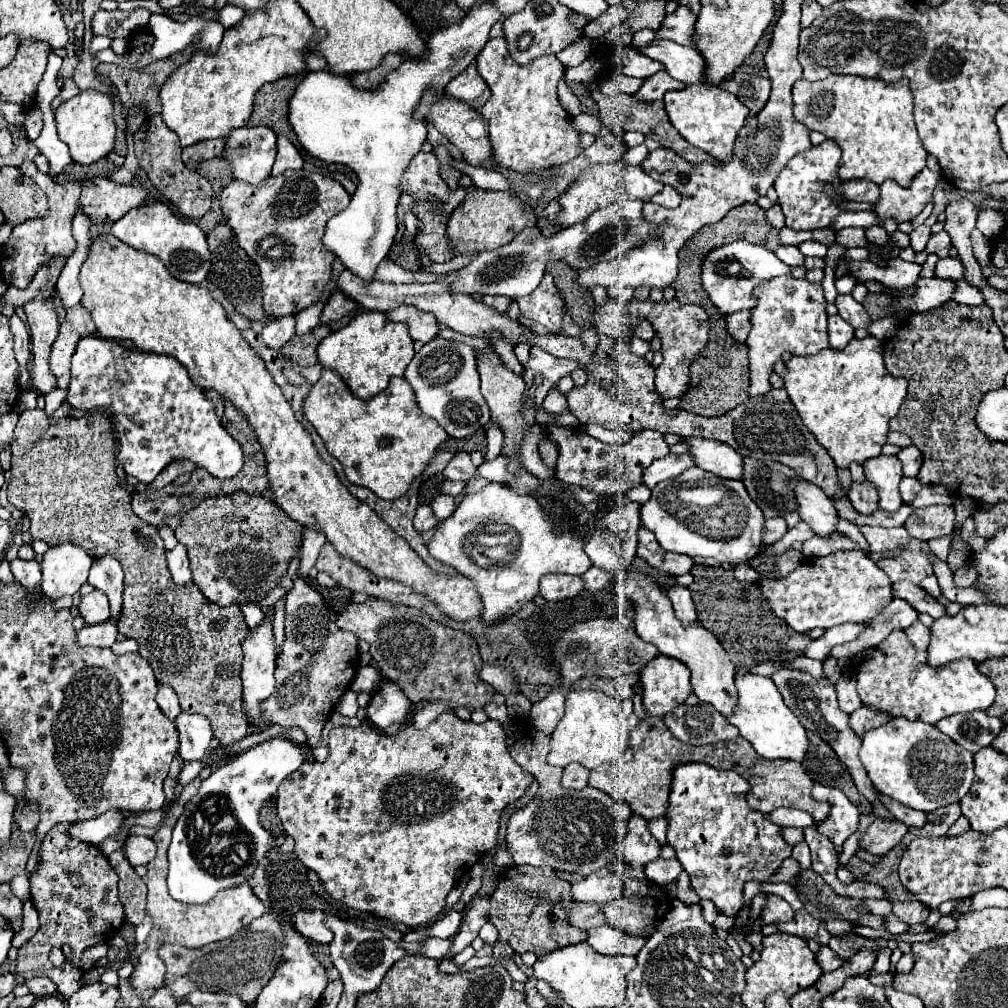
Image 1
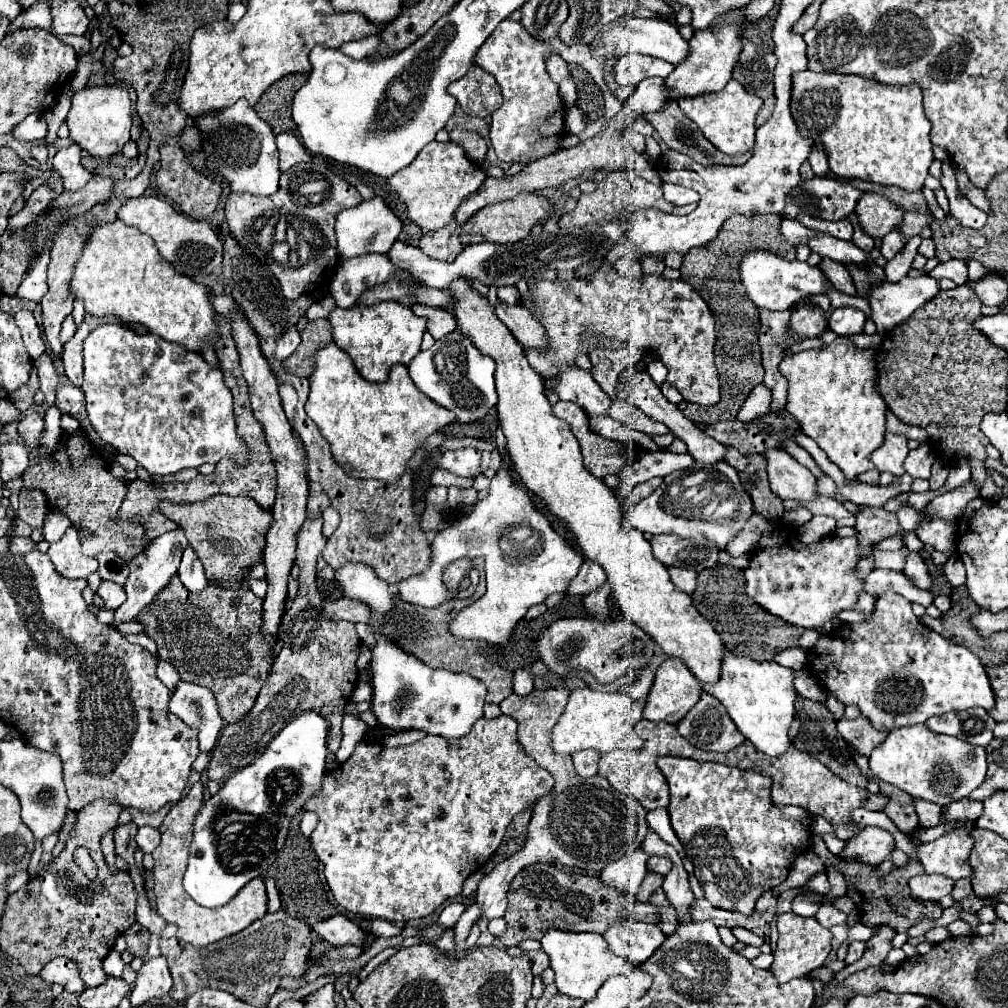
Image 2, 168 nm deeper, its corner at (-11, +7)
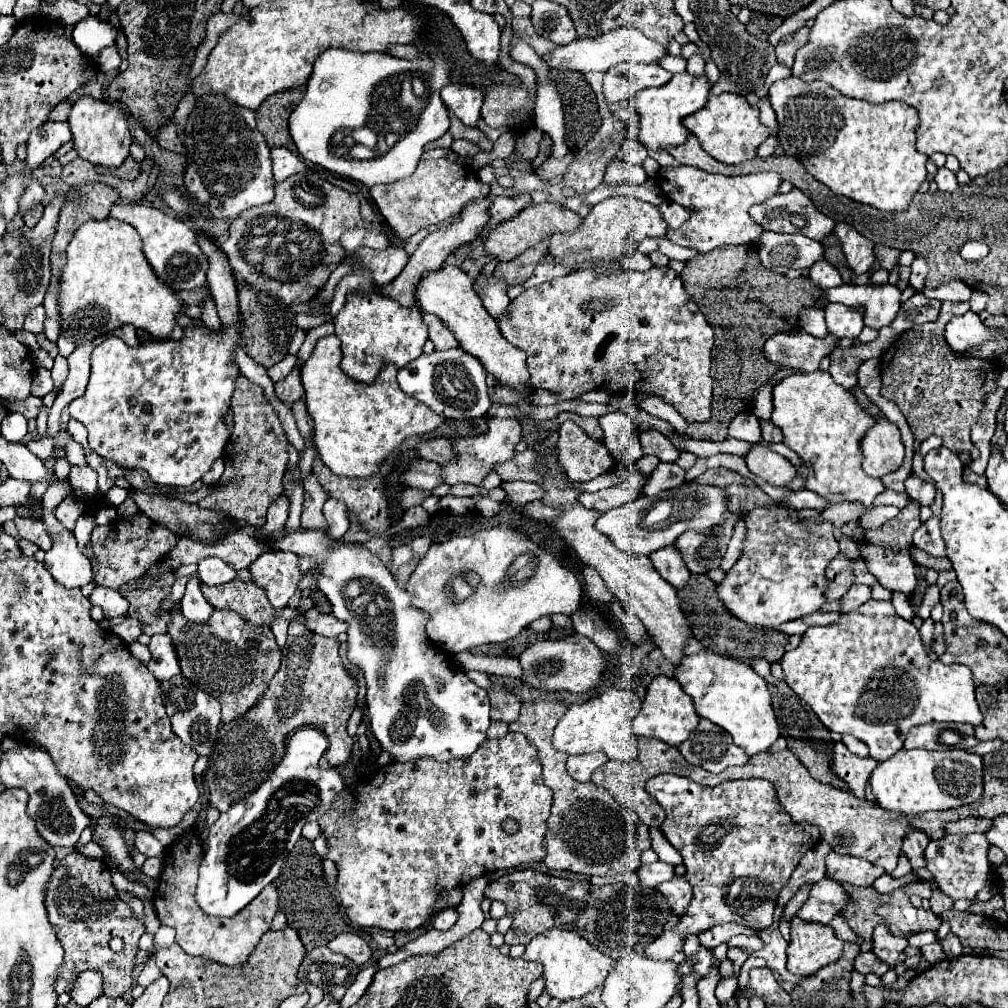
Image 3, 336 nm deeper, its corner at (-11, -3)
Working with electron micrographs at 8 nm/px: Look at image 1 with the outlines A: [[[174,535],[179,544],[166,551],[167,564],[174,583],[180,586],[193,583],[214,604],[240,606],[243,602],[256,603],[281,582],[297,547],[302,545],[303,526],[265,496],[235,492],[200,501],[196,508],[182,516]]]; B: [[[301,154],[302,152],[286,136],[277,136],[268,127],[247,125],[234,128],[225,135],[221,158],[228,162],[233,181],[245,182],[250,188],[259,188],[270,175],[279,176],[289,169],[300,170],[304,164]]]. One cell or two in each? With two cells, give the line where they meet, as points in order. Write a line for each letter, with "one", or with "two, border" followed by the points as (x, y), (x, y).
A: two, border (179, 543), (186, 550), (193, 582)
B: two, border (277, 136), (276, 152), (270, 171), (271, 174)

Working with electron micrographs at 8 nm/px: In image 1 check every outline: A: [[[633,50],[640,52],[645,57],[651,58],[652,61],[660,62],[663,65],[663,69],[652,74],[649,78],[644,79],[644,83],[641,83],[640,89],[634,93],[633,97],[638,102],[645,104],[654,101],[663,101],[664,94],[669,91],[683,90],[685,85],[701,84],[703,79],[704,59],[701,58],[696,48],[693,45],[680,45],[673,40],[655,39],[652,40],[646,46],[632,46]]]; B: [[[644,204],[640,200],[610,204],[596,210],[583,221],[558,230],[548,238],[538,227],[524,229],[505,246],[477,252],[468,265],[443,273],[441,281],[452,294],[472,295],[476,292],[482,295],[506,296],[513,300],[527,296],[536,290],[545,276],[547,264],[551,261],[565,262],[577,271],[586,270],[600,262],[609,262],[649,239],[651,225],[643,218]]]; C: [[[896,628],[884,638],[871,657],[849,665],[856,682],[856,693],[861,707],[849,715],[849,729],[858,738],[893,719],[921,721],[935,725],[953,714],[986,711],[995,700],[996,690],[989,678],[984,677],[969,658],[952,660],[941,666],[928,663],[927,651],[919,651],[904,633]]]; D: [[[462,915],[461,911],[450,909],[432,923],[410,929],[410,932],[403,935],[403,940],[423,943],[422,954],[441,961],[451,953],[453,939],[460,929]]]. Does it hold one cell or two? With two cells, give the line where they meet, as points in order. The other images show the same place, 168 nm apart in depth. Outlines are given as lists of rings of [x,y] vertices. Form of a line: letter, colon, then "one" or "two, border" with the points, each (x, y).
A: two, border (663, 68), (668, 74), (685, 84)
B: one
C: two, border (861, 707), (864, 706), (877, 712), (887, 713), (893, 718)
D: two, border (452, 939), (429, 937), (422, 942)

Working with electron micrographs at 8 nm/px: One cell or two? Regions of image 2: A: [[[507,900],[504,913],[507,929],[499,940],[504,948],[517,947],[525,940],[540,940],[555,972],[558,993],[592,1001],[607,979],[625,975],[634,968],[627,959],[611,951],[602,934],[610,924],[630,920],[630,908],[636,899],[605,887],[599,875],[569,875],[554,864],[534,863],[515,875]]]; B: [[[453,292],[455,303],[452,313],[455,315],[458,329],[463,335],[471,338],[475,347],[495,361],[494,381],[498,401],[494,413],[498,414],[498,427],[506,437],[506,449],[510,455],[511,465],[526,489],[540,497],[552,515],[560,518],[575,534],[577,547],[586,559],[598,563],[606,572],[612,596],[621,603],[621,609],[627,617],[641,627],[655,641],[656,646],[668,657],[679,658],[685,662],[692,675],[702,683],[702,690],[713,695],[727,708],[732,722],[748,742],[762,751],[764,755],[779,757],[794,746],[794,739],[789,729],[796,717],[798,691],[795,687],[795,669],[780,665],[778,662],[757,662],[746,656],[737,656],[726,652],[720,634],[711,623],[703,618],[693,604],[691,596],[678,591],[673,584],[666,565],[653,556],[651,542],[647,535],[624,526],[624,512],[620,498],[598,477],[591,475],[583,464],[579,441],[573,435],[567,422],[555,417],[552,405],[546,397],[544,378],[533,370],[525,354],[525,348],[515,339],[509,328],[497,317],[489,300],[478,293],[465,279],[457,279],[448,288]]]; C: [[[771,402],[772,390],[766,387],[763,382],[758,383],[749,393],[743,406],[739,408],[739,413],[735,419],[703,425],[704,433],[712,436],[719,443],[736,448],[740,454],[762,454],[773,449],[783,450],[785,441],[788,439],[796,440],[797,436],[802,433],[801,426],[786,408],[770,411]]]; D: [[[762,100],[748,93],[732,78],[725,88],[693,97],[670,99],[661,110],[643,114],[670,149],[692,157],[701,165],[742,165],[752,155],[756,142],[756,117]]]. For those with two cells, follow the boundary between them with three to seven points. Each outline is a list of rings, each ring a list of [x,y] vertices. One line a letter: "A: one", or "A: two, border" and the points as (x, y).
A: two, border (601, 934), (590, 931), (558, 930), (555, 927), (551, 927), (540, 939)
B: two, border (726, 652), (721, 659), (718, 680), (713, 683), (702, 684)
C: two, border (770, 411), (752, 421), (744, 422), (735, 418)
D: two, border (678, 100), (678, 106), (700, 132), (723, 153), (738, 155), (751, 152)

